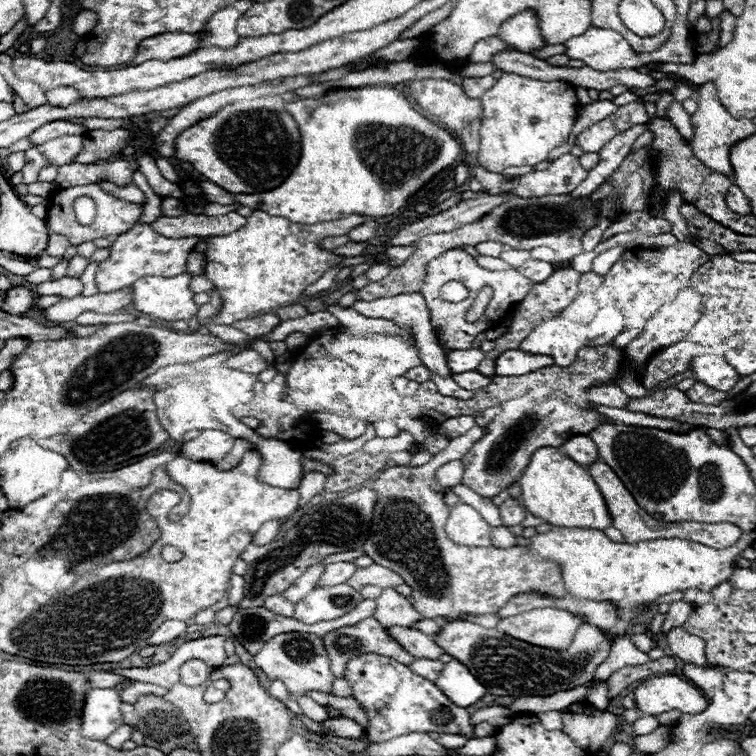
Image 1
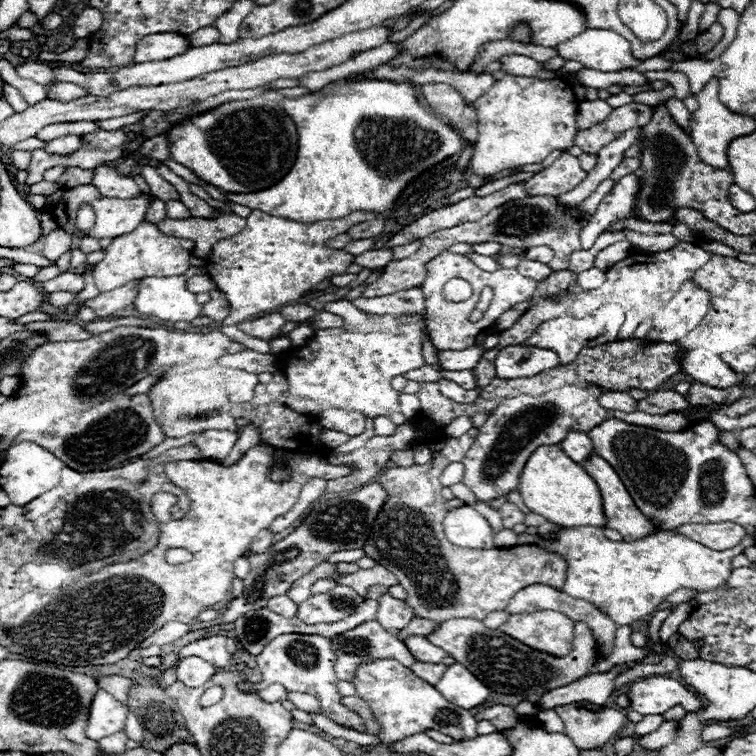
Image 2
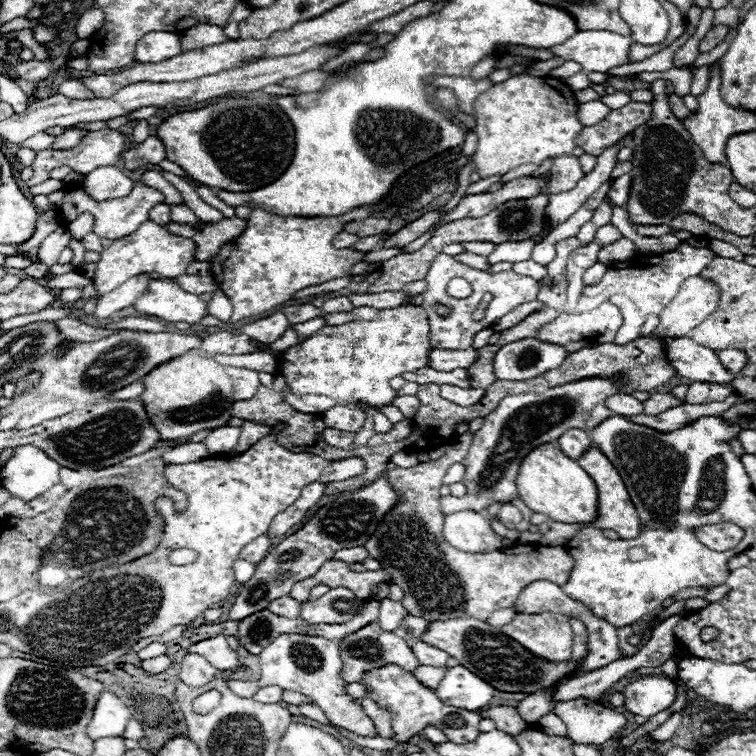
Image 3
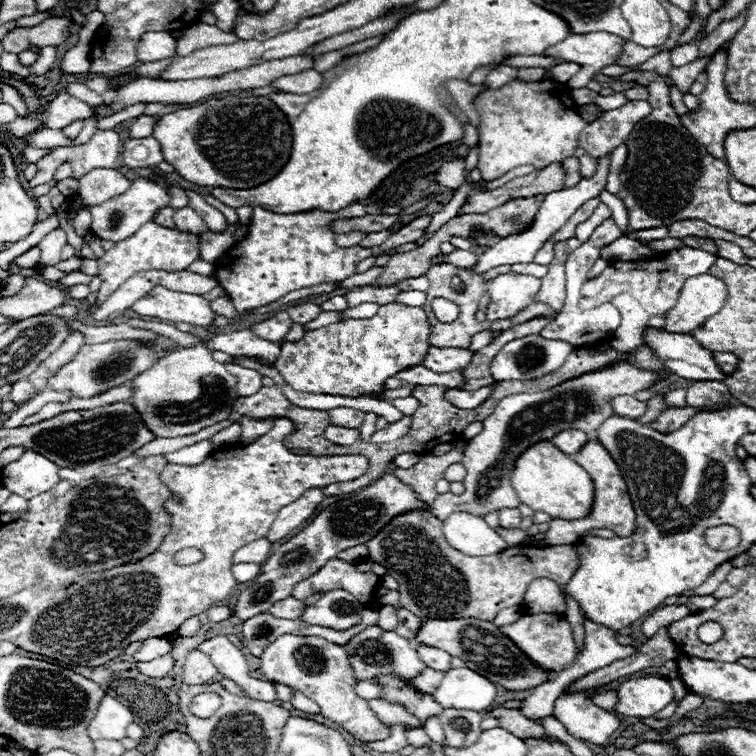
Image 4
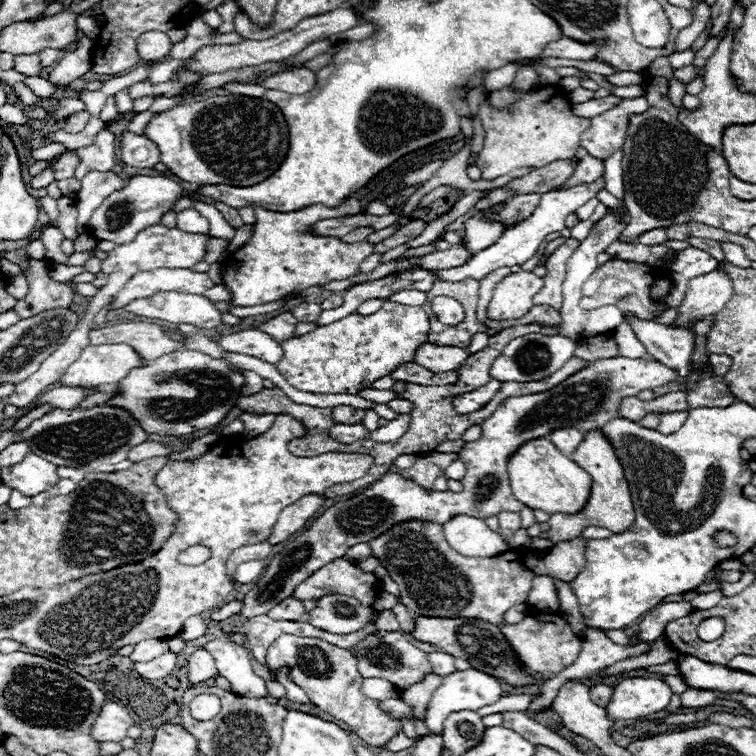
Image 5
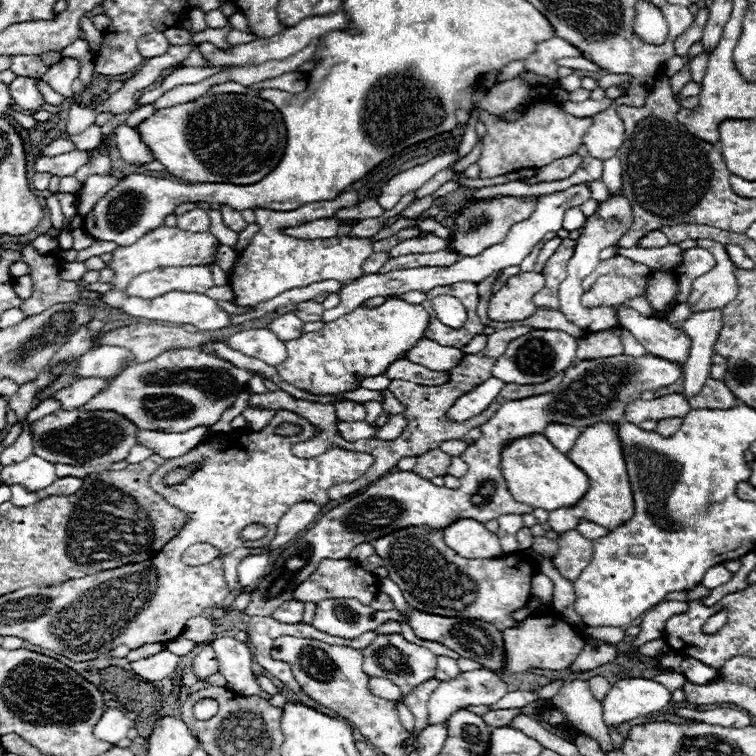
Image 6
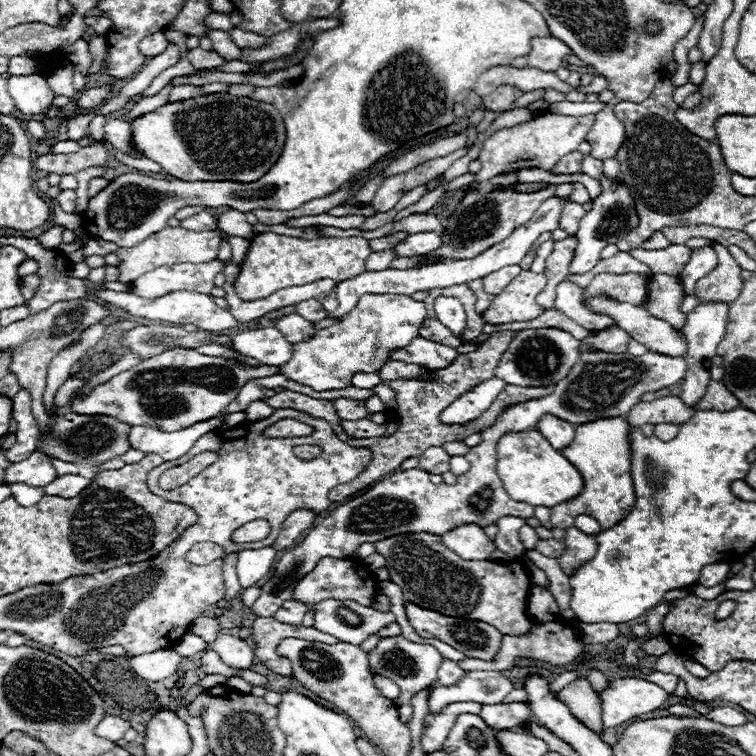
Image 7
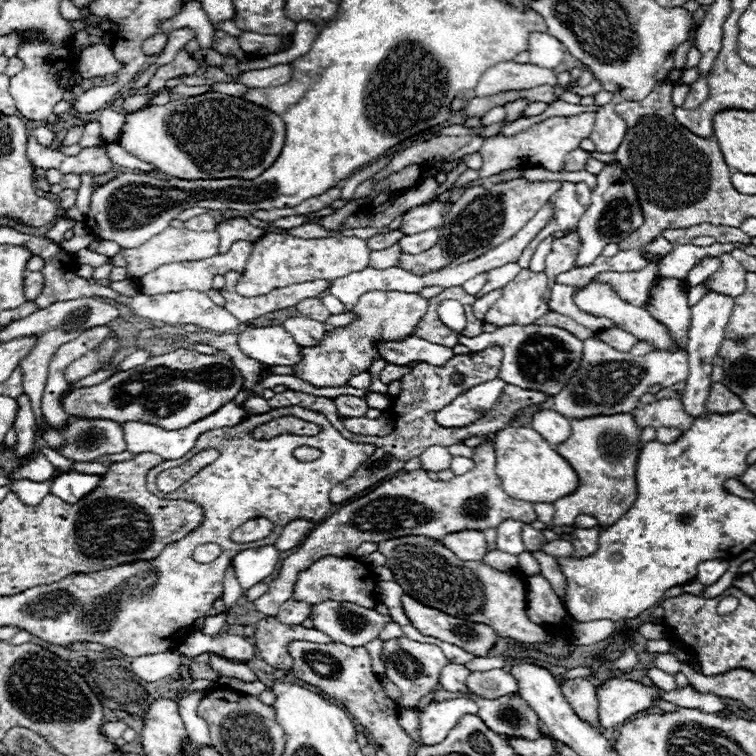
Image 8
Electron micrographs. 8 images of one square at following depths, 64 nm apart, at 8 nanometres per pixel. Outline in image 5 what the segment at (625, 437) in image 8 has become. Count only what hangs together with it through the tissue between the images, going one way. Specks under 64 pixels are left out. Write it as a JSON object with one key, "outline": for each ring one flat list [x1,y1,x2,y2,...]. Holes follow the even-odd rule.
{"outline":[[596,428,592,432,586,432,584,440,574,450,572,460,576,460,576,464,580,464,580,468,584,468,592,476,592,490,590,490,590,498,588,498,586,506,578,514,552,514,550,516,550,520,548,520,550,536,548,538,554,544,560,540,570,540,572,536,580,536,580,532,586,526,602,526,612,532,624,532,634,522,634,506,632,506,630,488,624,478,622,464,616,456,612,444,608,444,608,442,610,440,604,436,604,432,600,428]]}

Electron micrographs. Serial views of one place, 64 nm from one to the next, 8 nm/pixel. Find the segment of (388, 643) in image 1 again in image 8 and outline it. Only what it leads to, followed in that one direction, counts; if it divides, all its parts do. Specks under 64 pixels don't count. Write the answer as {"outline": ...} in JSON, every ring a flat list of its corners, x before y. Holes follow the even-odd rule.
{"outline":[[404,636,396,638,396,640,386,640,384,648,382,648,382,656,386,660,386,678,390,678,390,682,394,682,402,692,402,700,398,704,408,706,408,708,414,708,422,696,426,696,438,688,440,670,448,664,448,658,442,654,442,650,438,646,420,644,420,642,408,640]]}

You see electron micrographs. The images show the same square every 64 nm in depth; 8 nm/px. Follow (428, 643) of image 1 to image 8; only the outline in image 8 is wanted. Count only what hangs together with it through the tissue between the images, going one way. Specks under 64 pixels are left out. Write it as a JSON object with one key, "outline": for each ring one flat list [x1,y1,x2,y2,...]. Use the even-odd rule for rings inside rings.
{"outline":[[446,664,444,672,440,672,440,686,448,692,462,692,466,694,468,688,466,688,466,678,468,678,470,670,462,664]]}

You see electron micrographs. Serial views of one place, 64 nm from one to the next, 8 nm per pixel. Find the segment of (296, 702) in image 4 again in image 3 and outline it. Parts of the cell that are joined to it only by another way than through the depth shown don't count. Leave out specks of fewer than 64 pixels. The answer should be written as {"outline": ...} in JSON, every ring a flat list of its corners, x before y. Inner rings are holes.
{"outline":[[300,704,298,708,300,708,300,712,302,712,304,716,308,716,308,718,312,718,312,720,318,720,318,722,322,722,322,724,330,724,328,718,320,712,320,708,318,708,316,704]]}

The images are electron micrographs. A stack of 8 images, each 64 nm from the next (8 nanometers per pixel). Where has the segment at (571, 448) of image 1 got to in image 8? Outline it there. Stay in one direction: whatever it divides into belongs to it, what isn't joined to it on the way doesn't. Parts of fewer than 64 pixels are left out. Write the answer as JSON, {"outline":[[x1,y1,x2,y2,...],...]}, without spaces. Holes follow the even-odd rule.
{"outline":[[540,410,530,418,530,426,544,436,552,446,564,442,570,436,570,422,566,416,554,410]]}

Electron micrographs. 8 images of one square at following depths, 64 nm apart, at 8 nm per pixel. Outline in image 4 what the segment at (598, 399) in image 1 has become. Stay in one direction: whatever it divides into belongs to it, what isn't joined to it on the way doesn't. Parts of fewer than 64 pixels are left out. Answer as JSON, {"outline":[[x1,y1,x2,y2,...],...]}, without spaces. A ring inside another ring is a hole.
{"outline":[[616,396,616,400,612,400,612,406,618,416,626,416,630,420,636,420,646,412,646,402,640,402,634,396]]}

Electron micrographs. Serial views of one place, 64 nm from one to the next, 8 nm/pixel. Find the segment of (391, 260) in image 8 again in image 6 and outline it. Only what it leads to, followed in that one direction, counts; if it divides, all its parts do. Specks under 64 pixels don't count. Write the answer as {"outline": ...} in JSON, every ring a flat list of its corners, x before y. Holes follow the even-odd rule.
{"outline":[[374,252,374,254,364,262,364,272,366,272,366,274,378,272,388,260,390,260,390,254,388,254,388,252]]}

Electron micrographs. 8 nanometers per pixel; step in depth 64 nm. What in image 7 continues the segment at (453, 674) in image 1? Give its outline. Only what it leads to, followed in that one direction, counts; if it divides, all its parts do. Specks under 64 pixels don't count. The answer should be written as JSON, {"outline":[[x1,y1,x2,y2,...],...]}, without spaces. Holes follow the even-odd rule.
{"outline":[[468,672,460,684,452,688,436,686,428,698,428,708,432,712,452,704,452,702,478,702,478,704,498,704,506,698,508,692,514,690,512,680,508,680,502,672]]}

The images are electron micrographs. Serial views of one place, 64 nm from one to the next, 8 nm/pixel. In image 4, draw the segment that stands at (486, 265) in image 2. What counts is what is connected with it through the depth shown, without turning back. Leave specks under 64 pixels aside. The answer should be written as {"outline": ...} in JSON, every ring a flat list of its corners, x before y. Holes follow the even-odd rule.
{"outline":[[454,250,450,254,438,254,432,258,432,264,442,264,442,262,448,262,448,264,456,264,460,268,468,268,472,264,476,264,476,254,468,252,468,250]]}

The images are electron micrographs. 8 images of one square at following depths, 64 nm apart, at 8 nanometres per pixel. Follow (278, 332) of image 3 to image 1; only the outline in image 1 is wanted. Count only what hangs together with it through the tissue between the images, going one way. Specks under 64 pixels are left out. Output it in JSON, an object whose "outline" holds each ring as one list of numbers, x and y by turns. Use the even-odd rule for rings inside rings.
{"outline":[[264,314,264,316,258,316,258,318,250,318,250,320,240,320,236,324,232,324,234,328,242,330,244,334,248,336,254,336,254,338,262,338,266,334,270,334,282,320,276,316,276,314]]}

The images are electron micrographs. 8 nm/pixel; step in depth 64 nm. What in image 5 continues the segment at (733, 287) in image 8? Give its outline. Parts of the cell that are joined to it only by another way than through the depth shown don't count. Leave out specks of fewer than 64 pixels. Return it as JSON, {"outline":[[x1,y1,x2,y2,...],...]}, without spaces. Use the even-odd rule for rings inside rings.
{"outline":[[696,238,696,240,688,240,688,242,690,242,690,246,696,246,696,248,702,248,702,250,706,250,706,252,710,252,710,254,718,260,720,266,726,262,720,242,716,242,716,240,700,240,700,238],[716,268,710,274,696,276,688,284,688,292,684,298,684,304,680,304,680,316,672,324,674,328,688,328,690,322,702,320,708,314,720,312,726,302,732,298,734,288,732,280,722,268]]}

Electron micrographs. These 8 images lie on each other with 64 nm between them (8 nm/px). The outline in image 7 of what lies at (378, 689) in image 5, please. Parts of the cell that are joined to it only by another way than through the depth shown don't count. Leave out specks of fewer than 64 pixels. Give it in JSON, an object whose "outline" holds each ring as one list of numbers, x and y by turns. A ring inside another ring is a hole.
{"outline":[[376,676,376,686,382,690,382,694,384,694,386,698,396,700,396,698,400,696,400,688,398,688,392,680,388,680,388,678,384,678,384,676]]}

